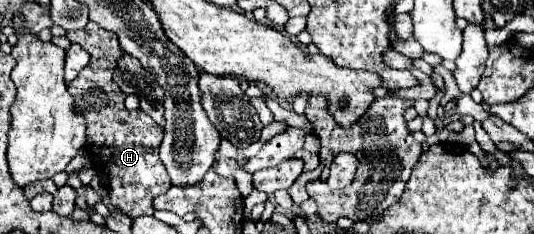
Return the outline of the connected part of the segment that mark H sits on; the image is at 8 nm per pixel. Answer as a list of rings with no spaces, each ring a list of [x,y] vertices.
[[[90,20],[86,28],[68,31],[66,37],[71,43],[79,43],[82,48],[86,48],[92,56],[88,66],[72,82],[68,82],[68,92],[74,96],[76,112],[82,112],[86,120],[86,136],[90,142],[88,150],[92,154],[94,166],[104,176],[102,184],[108,190],[108,202],[130,218],[152,214],[154,196],[164,194],[172,186],[170,176],[158,158],[164,130],[140,108],[128,110],[124,106],[124,92],[114,84],[114,68],[118,66],[118,58],[122,58],[124,52],[114,32],[106,32]]]

